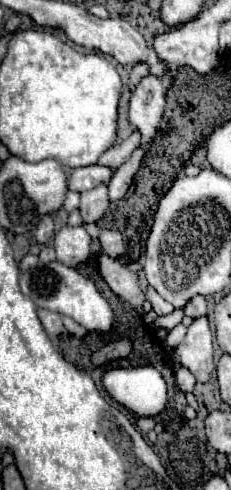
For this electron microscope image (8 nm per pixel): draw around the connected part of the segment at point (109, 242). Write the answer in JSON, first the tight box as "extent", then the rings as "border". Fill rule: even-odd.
{"extent":[99,230,125,258],"border":[[[101,230],[99,242],[101,242],[103,254],[107,254],[107,256],[111,256],[111,258],[119,258],[119,256],[125,254],[123,236],[121,236],[117,230]]]}

